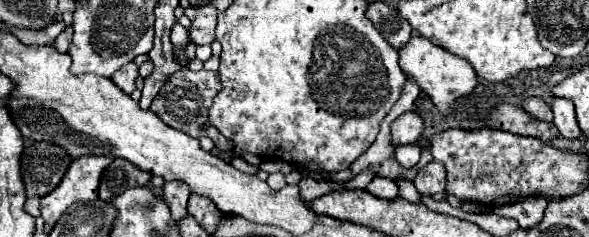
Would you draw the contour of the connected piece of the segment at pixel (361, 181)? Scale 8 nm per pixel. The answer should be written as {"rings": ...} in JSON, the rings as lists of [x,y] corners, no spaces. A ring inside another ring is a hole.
{"rings":[[[364,171],[364,173],[360,173],[360,175],[356,175],[354,179],[350,179],[350,181],[346,181],[342,187],[340,187],[340,191],[344,191],[344,189],[350,189],[350,191],[354,191],[354,189],[364,189],[368,183],[372,181],[372,177],[370,177],[370,173],[368,171]]]}

